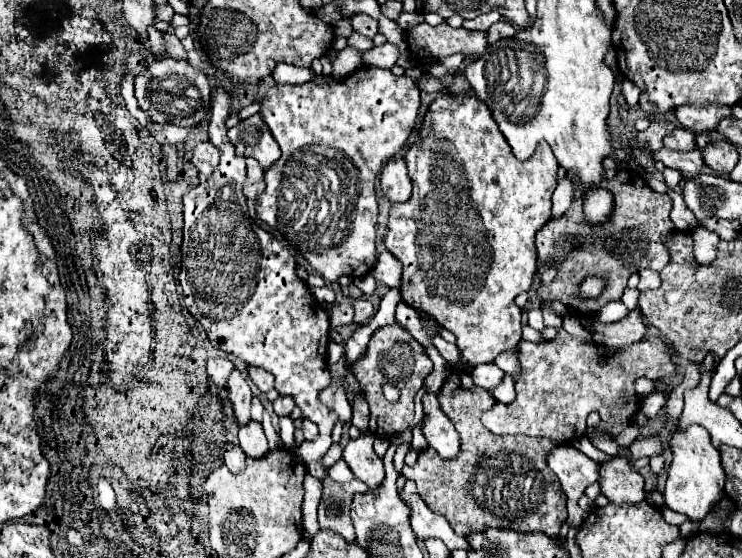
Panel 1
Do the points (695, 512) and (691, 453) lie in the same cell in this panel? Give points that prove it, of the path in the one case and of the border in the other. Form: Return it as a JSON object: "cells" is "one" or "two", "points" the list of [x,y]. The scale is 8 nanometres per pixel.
{"cells":"one","points":[[696,505]]}

